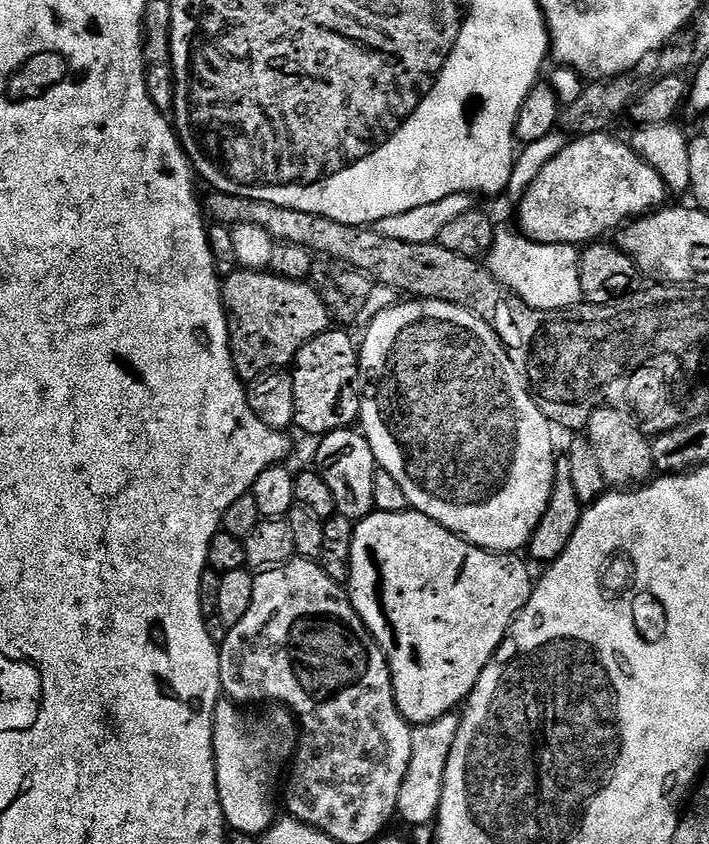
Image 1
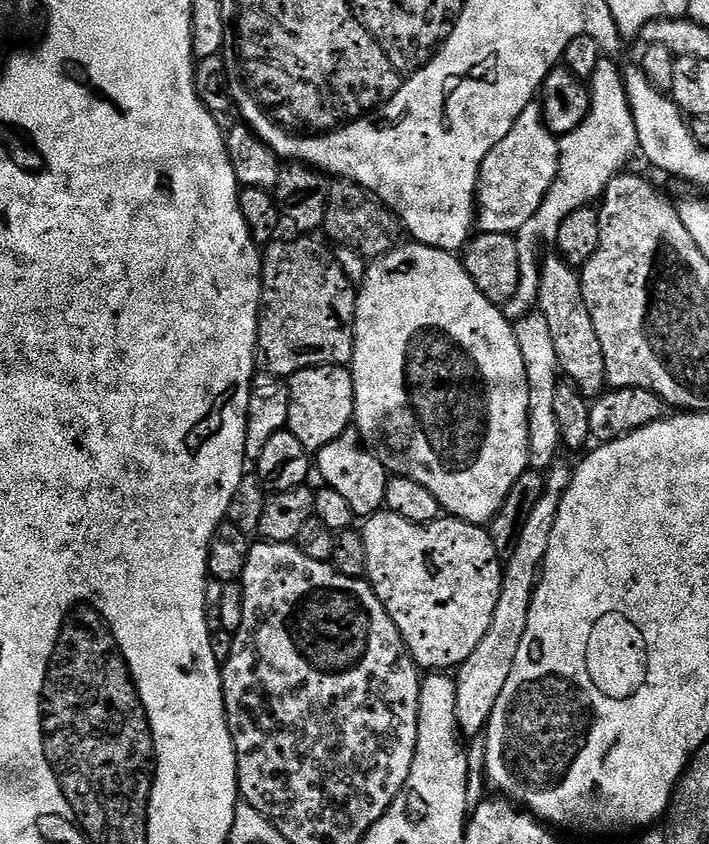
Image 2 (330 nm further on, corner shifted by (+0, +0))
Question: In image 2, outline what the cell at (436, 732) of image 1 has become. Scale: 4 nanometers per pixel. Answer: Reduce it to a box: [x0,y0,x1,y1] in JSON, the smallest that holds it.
[454,534,547,737]

